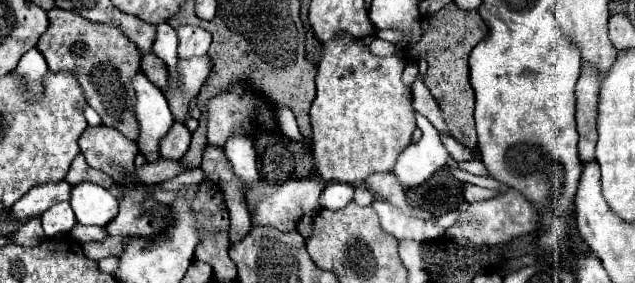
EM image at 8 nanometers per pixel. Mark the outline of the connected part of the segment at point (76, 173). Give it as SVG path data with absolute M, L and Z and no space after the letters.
M79 154L75 160L73 160L73 164L71 164L71 168L69 168L69 174L67 174L67 178L65 178L71 186L75 186L75 184L79 184L79 182L91 182L91 184L99 184L99 186L103 186L103 188L113 188L113 180L107 176L107 174L103 174L101 170L95 170L95 168L91 168L87 162L85 162L85 158L83 158L83 154Z

